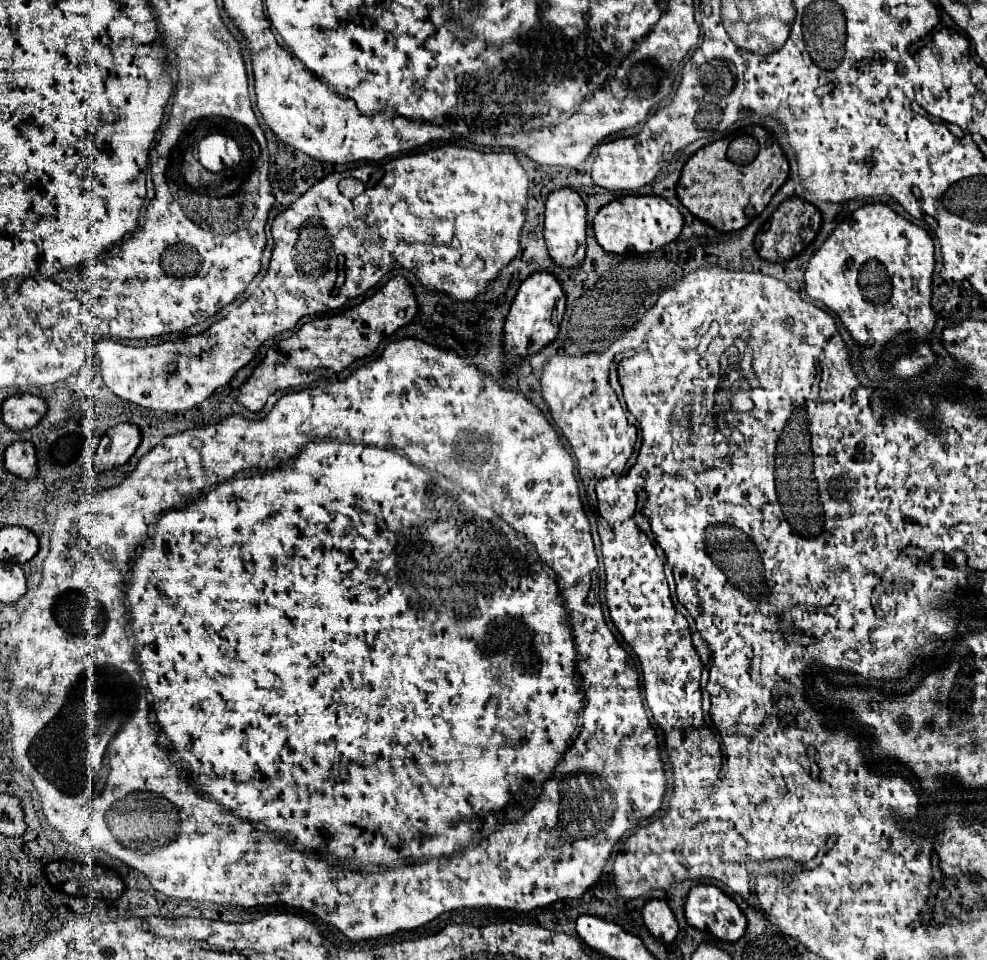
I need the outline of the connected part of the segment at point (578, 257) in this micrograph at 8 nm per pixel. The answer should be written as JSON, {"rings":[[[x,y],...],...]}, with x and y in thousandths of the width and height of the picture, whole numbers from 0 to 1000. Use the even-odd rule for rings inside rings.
{"rings":[[[567,197],[557,201],[553,209],[553,234],[551,234],[551,249],[557,261],[557,268],[563,276],[571,280],[586,278],[594,268],[594,214],[590,211],[588,203],[578,197]]]}

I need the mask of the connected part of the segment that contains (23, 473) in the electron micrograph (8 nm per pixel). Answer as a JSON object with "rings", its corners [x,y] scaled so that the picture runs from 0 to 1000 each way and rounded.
{"rings":[[[30,459],[12,461],[6,468],[4,484],[10,493],[14,493],[22,499],[34,499],[39,495],[39,478],[36,478],[34,464]]]}

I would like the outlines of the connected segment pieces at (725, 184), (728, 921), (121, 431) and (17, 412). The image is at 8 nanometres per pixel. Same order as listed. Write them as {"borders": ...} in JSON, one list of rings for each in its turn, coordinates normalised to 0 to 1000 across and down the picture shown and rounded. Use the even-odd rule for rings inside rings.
{"borders":[[[[766,132],[766,147],[768,161],[760,172],[744,172],[736,166],[736,153],[740,149],[738,143],[707,155],[695,168],[685,193],[685,203],[703,226],[727,241],[740,243],[756,236],[756,232],[760,232],[766,224],[774,220],[782,203],[798,184],[798,168],[786,145],[774,132]],[[758,218],[762,218],[764,222],[754,222]]],[[[705,922],[695,934],[695,957],[709,970],[719,970],[725,978],[748,980],[756,968],[756,955],[734,928],[723,922]]],[[[122,441],[109,447],[99,464],[95,474],[95,489],[97,491],[111,491],[120,484],[126,484],[142,464],[142,447],[132,441]]],[[[20,409],[12,411],[2,422],[2,436],[12,449],[26,449],[41,441],[41,436],[47,432],[49,422],[43,414]]]]}

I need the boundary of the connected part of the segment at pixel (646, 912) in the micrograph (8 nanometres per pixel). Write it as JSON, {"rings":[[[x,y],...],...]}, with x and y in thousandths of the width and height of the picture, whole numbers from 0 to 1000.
{"rings":[[[671,936],[655,939],[650,947],[650,955],[652,955],[657,970],[671,982],[681,982],[683,976],[687,974],[687,961],[675,939]]]}

